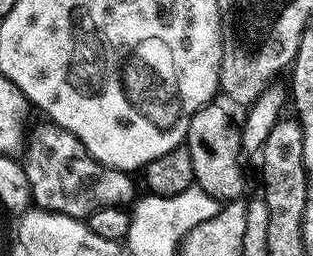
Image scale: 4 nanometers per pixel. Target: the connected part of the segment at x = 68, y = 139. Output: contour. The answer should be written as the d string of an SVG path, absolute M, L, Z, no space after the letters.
M52 123L44 124L28 130L23 150L23 164L36 208L87 219L103 207L128 206L138 196L137 185L126 170L99 163L71 131Z

